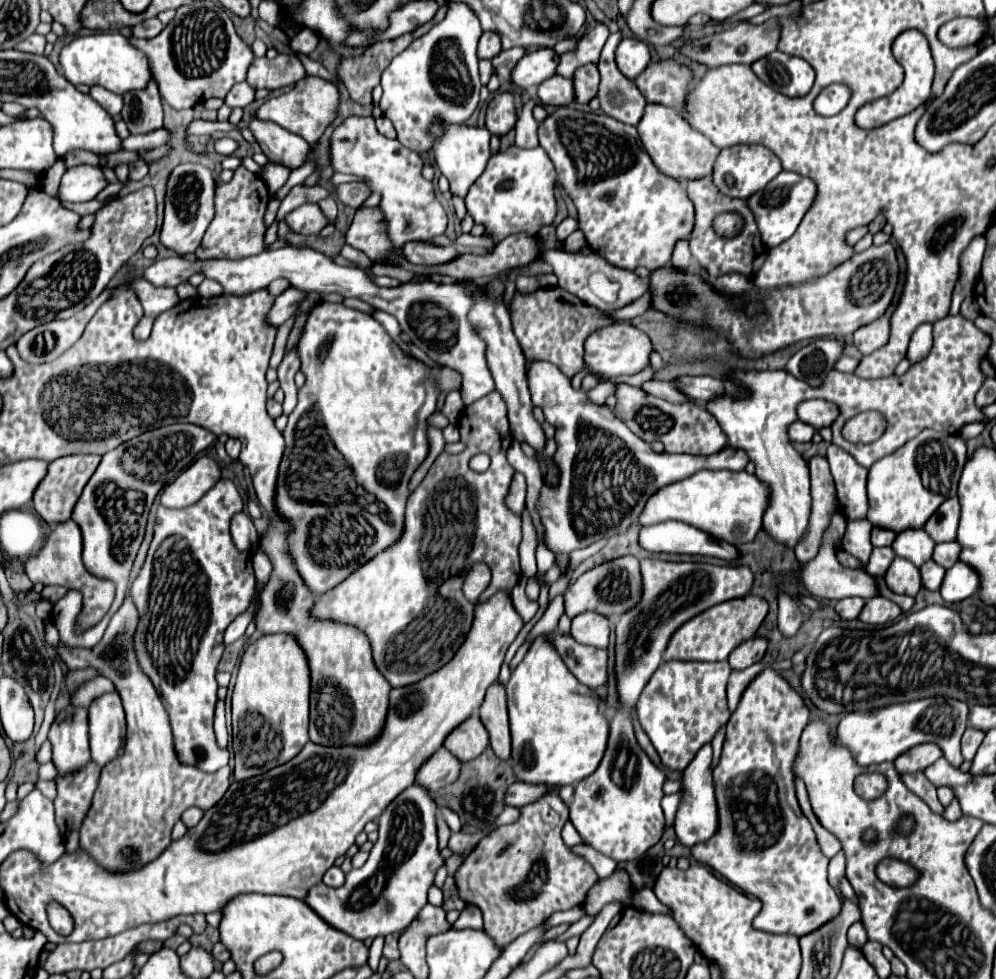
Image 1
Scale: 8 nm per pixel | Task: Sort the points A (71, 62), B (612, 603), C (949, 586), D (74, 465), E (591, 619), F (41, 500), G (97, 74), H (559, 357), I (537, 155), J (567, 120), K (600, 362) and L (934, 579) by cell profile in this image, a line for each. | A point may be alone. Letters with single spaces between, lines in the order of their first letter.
A G
B
C
D F
E
H
I
J
K
L

